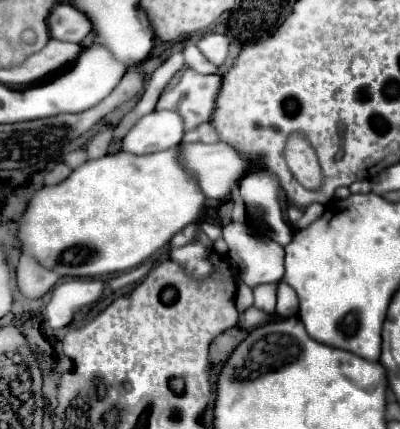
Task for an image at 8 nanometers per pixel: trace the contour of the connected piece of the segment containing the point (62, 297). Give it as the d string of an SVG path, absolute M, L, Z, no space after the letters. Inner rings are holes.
M71 279L59 283L51 291L47 319L53 329L67 327L77 311L101 299L105 283L101 279Z

